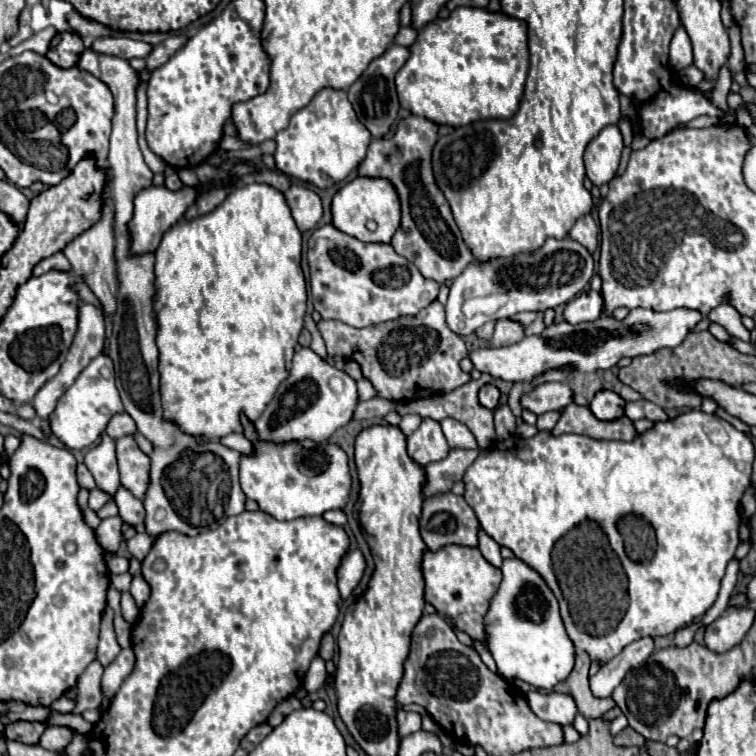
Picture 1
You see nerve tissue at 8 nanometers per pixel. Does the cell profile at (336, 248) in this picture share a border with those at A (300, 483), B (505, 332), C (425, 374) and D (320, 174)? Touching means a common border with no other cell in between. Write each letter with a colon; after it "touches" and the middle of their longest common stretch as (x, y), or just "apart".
A: apart
B: apart
C: touches (377, 323)
D: apart

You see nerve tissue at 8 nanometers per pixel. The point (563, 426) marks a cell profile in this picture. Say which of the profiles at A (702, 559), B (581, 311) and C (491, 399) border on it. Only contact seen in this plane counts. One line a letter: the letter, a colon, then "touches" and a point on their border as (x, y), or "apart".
A: touches (593, 438)
B: apart
C: apart

